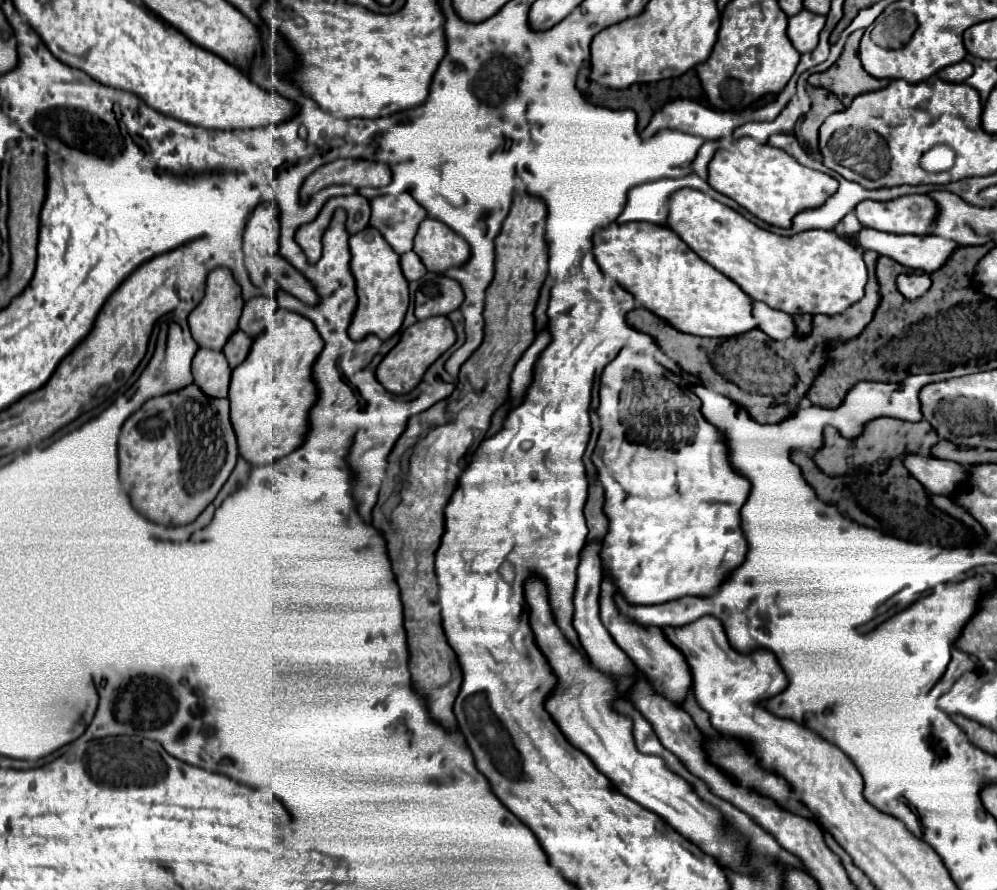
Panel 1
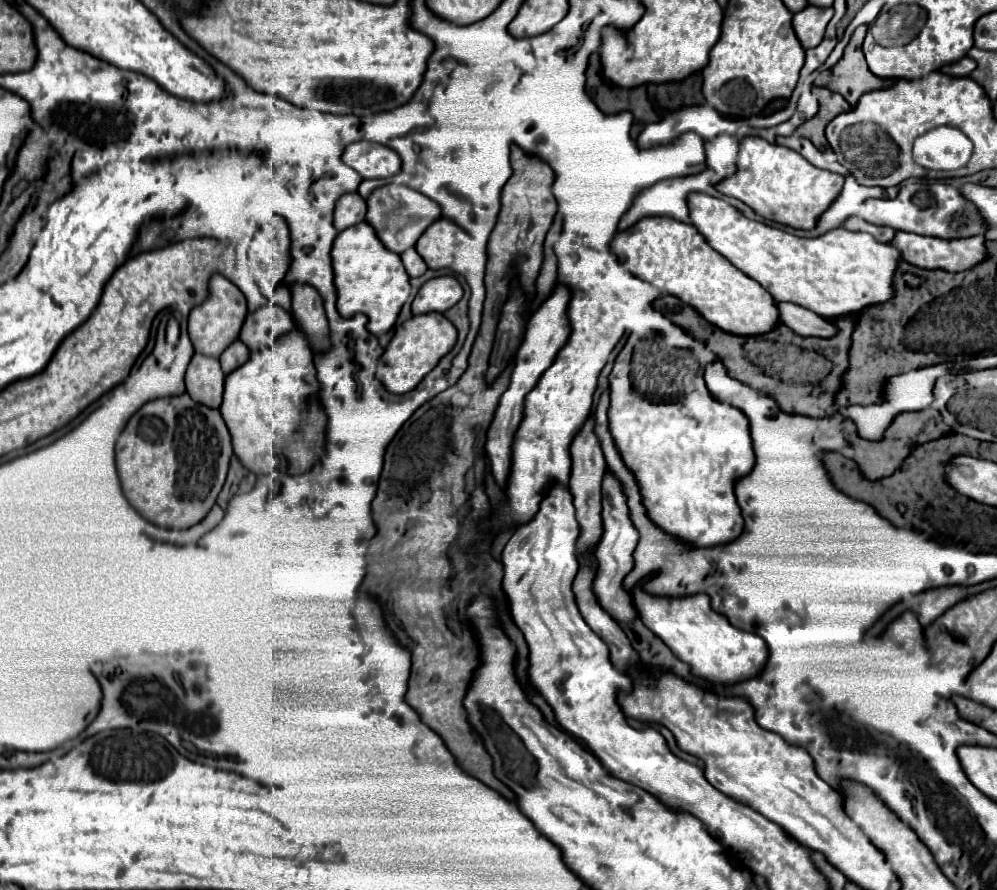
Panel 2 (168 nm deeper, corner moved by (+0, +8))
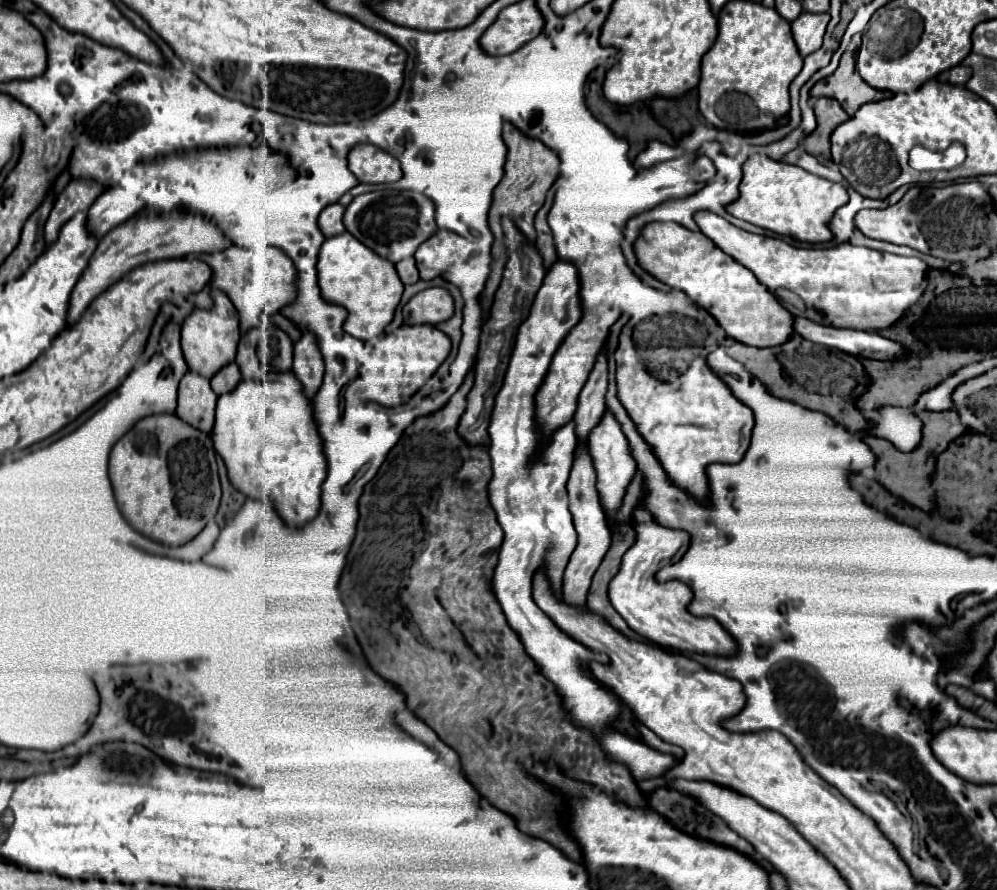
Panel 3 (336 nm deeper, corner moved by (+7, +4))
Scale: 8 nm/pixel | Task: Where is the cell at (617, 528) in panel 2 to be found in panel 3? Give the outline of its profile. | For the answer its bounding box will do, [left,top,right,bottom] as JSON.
[589,410,637,514]

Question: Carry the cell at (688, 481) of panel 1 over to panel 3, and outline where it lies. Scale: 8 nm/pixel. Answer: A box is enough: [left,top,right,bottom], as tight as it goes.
[615,336,753,502]

